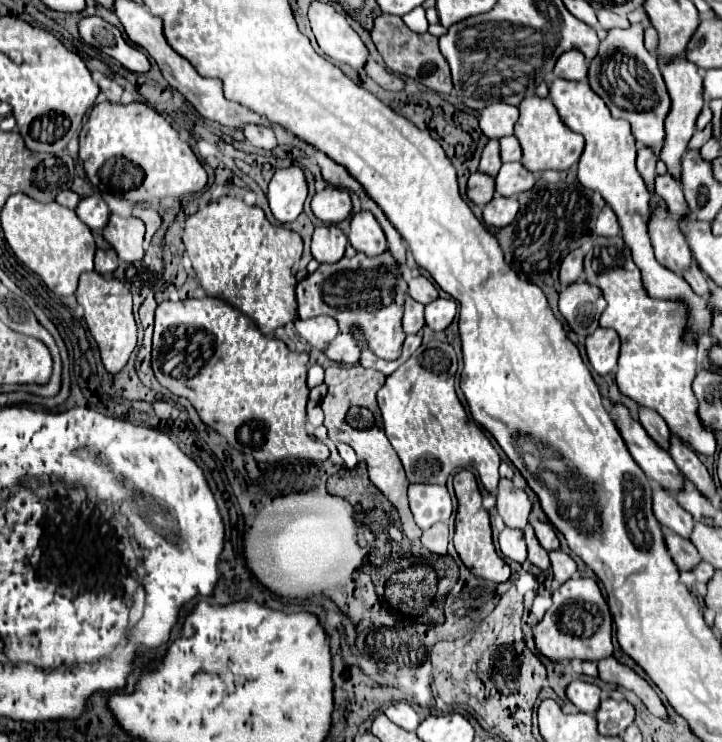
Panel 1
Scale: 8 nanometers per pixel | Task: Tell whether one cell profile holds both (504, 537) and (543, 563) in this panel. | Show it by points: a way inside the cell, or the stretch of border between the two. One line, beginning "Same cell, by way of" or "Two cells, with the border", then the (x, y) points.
Two cells, with the border (522, 530), (528, 550), (528, 560)

